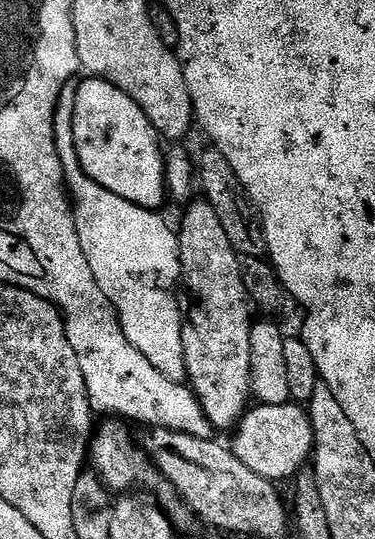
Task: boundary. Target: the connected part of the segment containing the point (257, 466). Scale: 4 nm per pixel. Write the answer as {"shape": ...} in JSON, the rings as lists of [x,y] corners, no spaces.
{"shape":[[[288,403],[285,405],[261,405],[256,404],[248,408],[243,414],[239,424],[233,430],[235,442],[230,442],[229,448],[249,467],[249,471],[257,471],[265,479],[282,483],[283,480],[294,478],[300,469],[304,468],[312,460],[315,448],[315,435],[311,426],[311,414],[302,404]]]}

